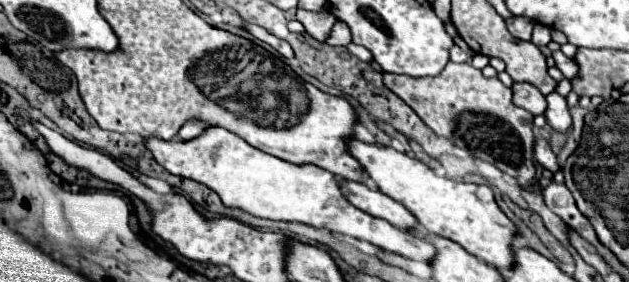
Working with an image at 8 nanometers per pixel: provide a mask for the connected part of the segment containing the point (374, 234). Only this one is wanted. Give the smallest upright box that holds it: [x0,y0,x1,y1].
[145,127,437,265]

